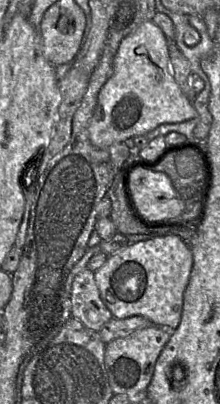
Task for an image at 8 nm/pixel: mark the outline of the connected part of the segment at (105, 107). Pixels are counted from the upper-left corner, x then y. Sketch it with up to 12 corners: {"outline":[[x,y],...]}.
{"outline":[[146,21],[119,45],[89,138],[105,149],[197,117]]}

